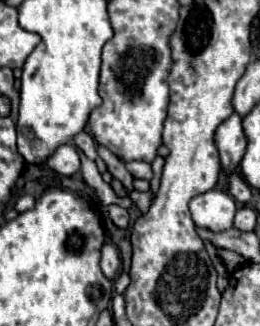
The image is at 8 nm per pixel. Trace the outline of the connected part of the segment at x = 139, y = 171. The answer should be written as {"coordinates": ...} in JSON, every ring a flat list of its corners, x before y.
{"coordinates":[[125,162,127,170,135,176,135,178,143,178,143,180,151,180,151,166,147,162]]}

